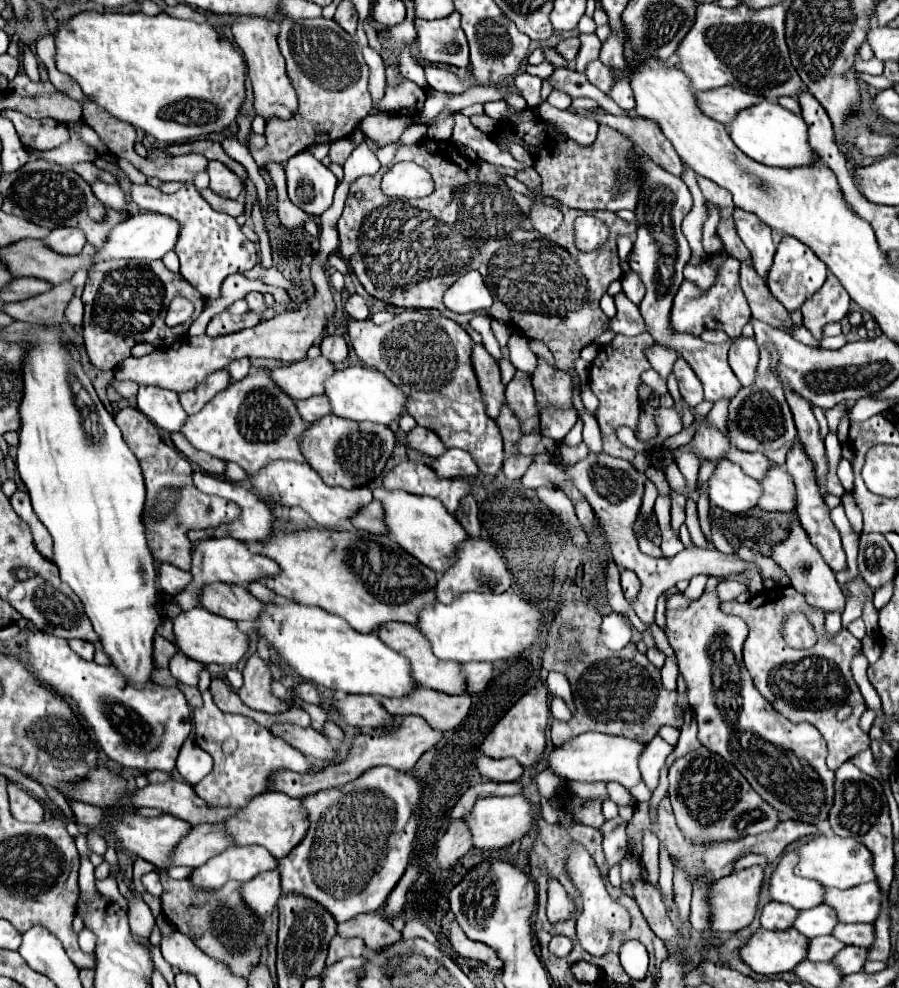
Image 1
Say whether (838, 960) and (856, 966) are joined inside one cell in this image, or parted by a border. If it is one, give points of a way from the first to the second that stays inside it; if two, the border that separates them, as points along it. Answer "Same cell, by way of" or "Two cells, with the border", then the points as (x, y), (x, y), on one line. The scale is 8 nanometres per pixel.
Same cell, by way of (847, 966)

